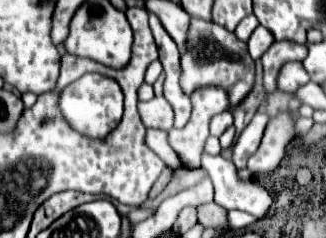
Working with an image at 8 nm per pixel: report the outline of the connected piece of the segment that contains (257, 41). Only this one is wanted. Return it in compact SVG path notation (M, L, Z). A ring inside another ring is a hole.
M257 26L257 28L255 28L255 32L251 34L249 42L247 42L251 58L253 58L253 60L259 60L259 58L263 56L263 52L265 52L265 50L267 50L267 48L269 48L273 42L275 42L273 34L271 34L267 28Z

